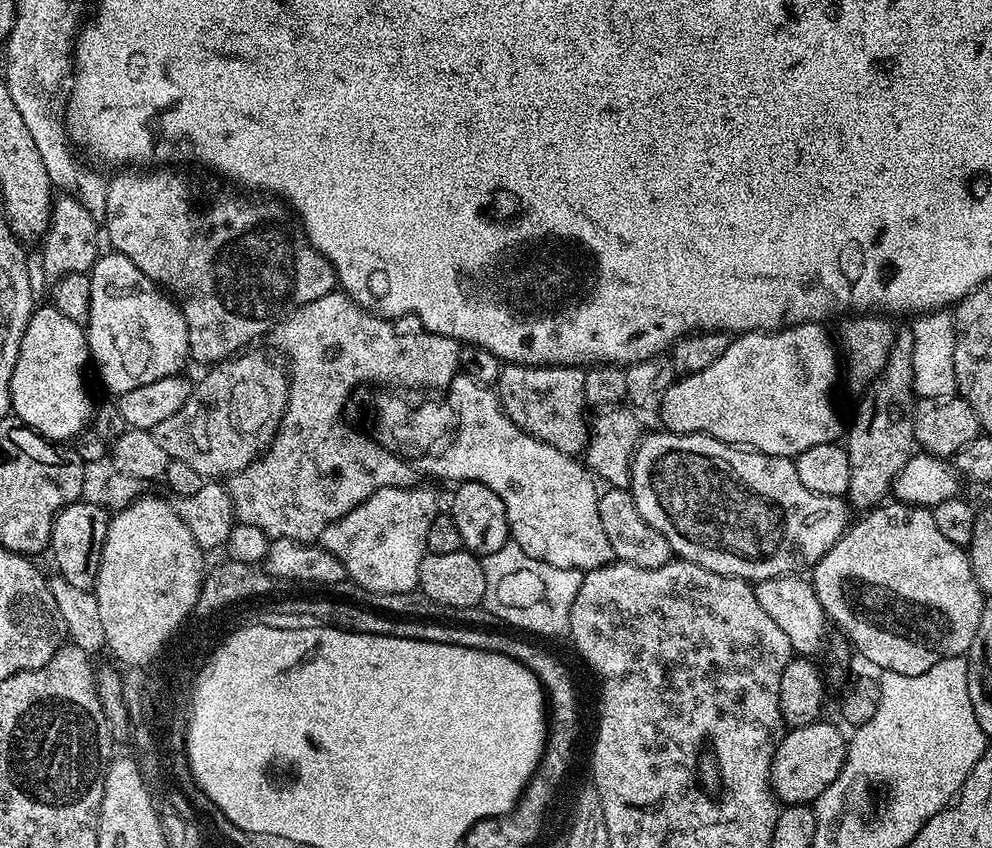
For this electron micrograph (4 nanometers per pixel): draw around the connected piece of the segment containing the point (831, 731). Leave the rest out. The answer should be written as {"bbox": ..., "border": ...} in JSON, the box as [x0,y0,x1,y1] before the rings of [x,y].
{"bbox":[772,722,848,805],"border":[[[817,722],[801,728],[788,728],[780,737],[772,759],[772,790],[781,805],[811,805],[838,778],[848,753],[846,736],[832,724]]]}

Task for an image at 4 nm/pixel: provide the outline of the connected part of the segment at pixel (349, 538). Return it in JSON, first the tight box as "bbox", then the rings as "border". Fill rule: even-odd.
{"bbox":[318,487,441,594],"border":[[[420,487],[378,490],[370,494],[370,498],[354,506],[350,514],[338,518],[333,524],[326,526],[326,530],[322,530],[318,541],[320,547],[338,558],[338,562],[342,562],[347,579],[353,580],[358,587],[365,588],[365,593],[402,594],[417,591],[420,583],[418,570],[422,566],[422,558],[428,552],[426,530],[430,530],[430,522],[434,522],[434,518],[441,511],[435,494],[428,488]]]}

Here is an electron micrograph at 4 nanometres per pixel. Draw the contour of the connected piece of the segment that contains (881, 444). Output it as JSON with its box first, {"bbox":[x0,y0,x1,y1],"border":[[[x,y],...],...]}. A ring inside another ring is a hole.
{"bbox":[846,330,917,509],"border":[[[900,330],[894,338],[886,366],[861,395],[864,397],[856,408],[856,417],[846,428],[846,447],[852,467],[846,500],[853,509],[877,507],[893,491],[896,476],[914,455],[917,397],[912,391],[913,386],[914,334],[910,330]]]}

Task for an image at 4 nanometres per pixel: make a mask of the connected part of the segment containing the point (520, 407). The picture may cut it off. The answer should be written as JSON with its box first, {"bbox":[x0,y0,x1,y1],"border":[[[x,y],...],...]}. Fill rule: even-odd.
{"bbox":[498,364,589,458],"border":[[[509,364],[500,370],[498,395],[506,415],[526,434],[576,458],[588,447],[589,417],[584,417],[585,369],[570,364]]]}

